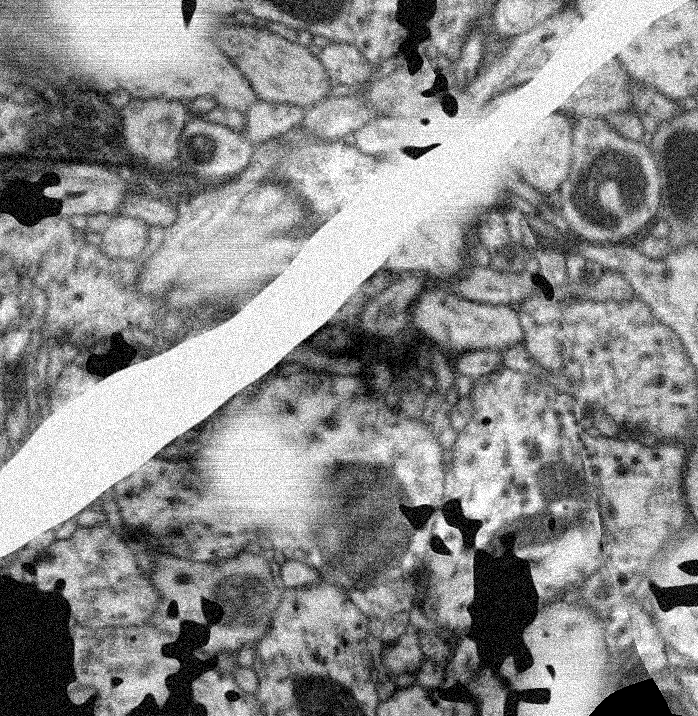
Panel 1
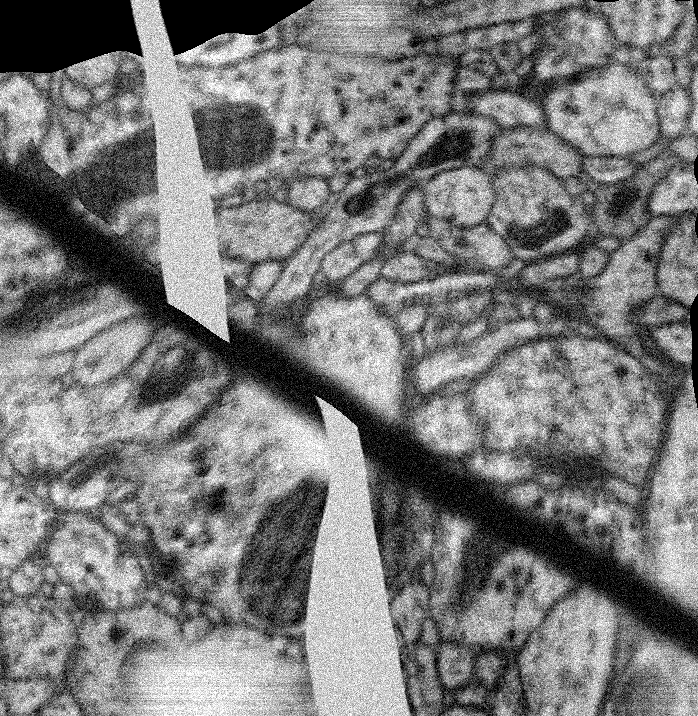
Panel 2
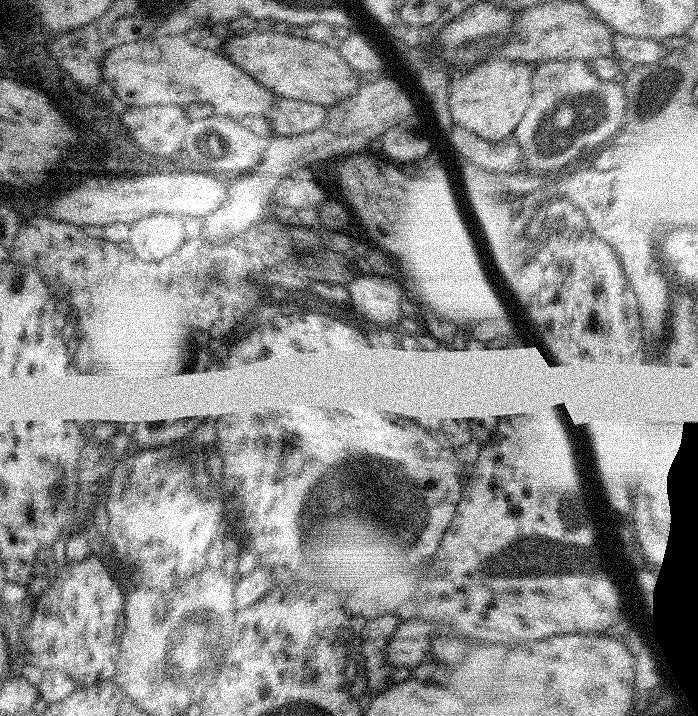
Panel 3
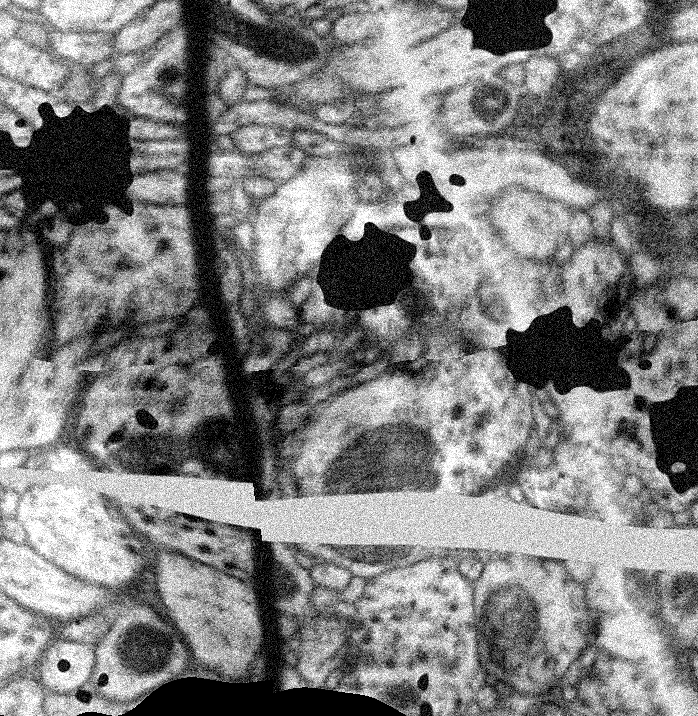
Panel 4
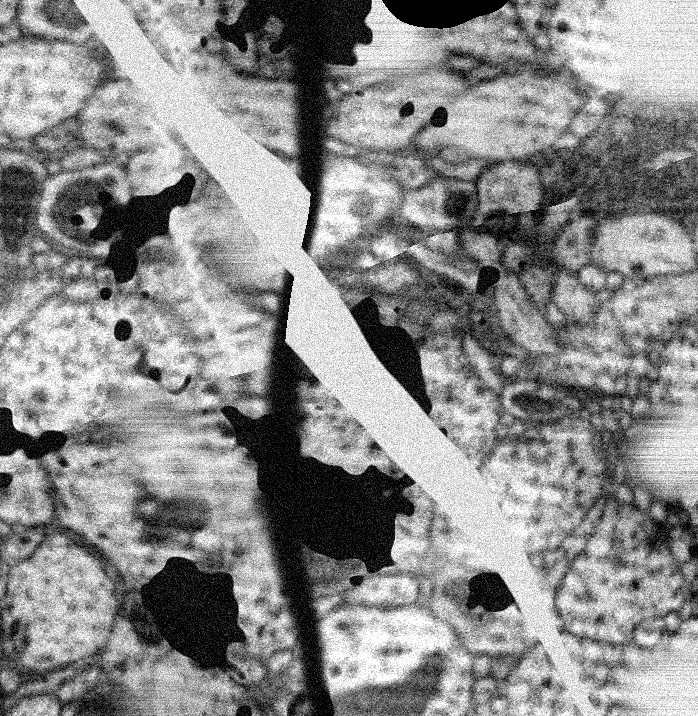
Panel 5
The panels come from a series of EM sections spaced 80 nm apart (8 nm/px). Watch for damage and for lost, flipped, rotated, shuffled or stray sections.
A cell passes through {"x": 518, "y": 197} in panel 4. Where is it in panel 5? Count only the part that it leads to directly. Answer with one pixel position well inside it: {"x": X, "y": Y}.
{"x": 576, "y": 302}

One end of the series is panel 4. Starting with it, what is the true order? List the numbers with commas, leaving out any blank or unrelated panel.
4, 2, 3, 1, 5

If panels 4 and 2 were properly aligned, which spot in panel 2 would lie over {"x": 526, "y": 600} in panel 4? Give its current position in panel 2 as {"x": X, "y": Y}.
{"x": 131, "y": 662}

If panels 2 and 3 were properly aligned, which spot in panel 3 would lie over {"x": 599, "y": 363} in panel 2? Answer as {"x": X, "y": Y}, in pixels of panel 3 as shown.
{"x": 594, "y": 281}

